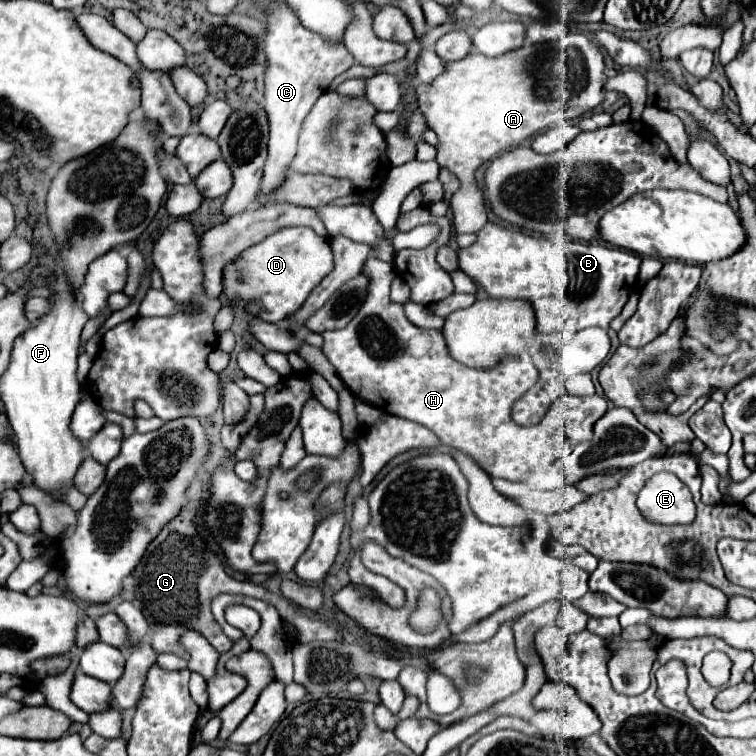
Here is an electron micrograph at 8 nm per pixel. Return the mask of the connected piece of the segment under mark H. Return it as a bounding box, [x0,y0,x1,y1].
[323,257,609,481]

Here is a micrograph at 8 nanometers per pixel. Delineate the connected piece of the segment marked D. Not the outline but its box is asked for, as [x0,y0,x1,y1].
[223,227,333,323]

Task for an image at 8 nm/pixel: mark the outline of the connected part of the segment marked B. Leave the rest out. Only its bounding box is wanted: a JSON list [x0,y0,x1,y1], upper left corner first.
[459,223,641,333]

